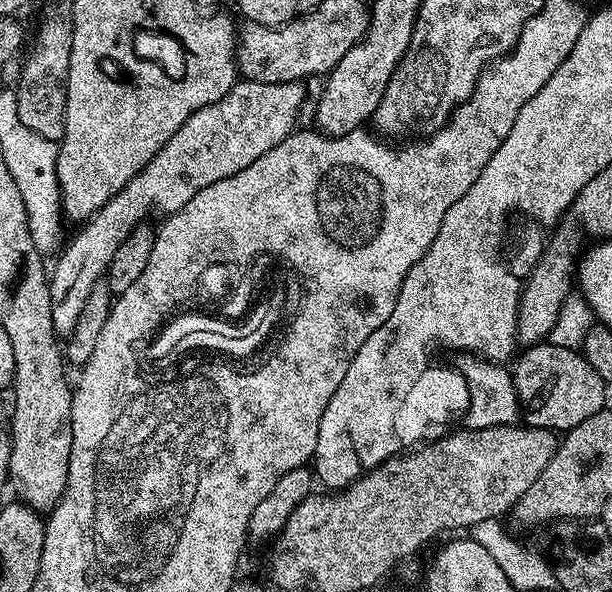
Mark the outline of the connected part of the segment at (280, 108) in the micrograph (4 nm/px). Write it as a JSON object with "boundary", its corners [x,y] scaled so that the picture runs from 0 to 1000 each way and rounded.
{"boundary":[[[391,133],[379,145],[379,152],[366,166],[320,186],[297,213],[275,233],[275,240],[235,280],[235,287],[224,291],[214,304],[196,321],[173,346],[163,353],[155,365],[132,380],[134,385],[121,399],[121,407],[100,421],[101,434],[88,446],[88,459],[80,461],[82,508],[85,510],[85,551],[96,569],[108,571],[114,561],[121,559],[124,544],[129,542],[131,529],[149,495],[150,483],[157,473],[172,468],[175,454],[180,451],[183,436],[190,422],[196,422],[196,412],[219,394],[243,368],[250,358],[265,358],[266,367],[279,365],[284,358],[292,358],[333,314],[346,314],[346,307],[359,307],[359,301],[379,301],[399,280],[412,280],[425,260],[438,260],[444,247],[451,247],[482,221],[487,203],[487,188],[493,182],[493,174],[500,169],[498,140],[479,135],[477,139],[458,139],[456,142],[440,142],[438,139],[418,139],[417,135]]]}

